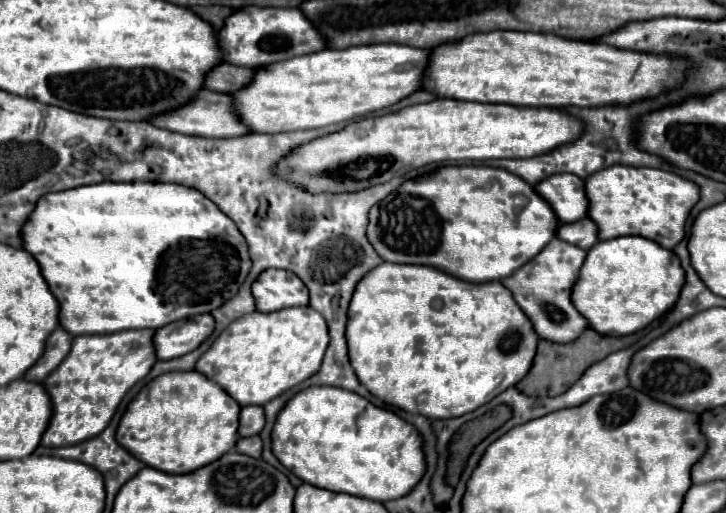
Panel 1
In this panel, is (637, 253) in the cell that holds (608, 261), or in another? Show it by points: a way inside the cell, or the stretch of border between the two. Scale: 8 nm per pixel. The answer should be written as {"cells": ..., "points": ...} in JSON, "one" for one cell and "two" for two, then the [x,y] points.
{"cells":"one","points":[[614,259]]}

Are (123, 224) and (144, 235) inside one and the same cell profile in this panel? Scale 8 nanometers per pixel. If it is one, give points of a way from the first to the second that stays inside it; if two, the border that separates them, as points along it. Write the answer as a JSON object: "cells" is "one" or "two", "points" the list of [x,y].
{"cells":"one","points":[[148,226]]}

